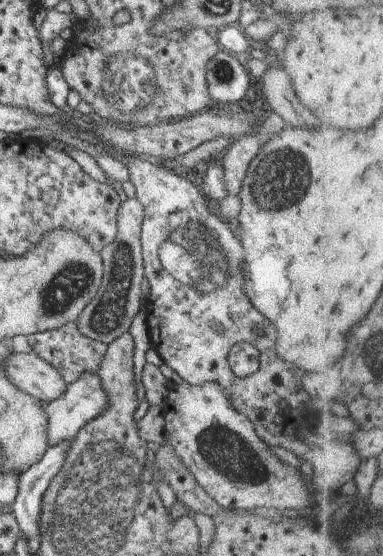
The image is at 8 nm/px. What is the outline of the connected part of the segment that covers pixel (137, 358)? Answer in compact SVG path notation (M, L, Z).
M147 301L139 302L139 309L136 311L132 322L130 323L127 332L132 337L134 348L132 350L132 373L134 383L138 383L141 380L141 372L145 365L144 354L146 350L152 348L151 342L148 336L148 325L146 324L146 306Z

